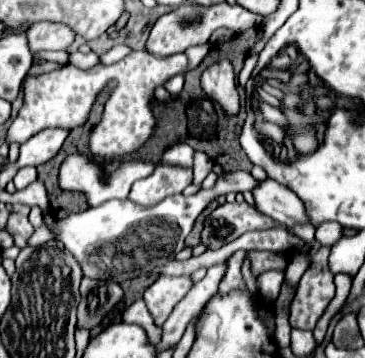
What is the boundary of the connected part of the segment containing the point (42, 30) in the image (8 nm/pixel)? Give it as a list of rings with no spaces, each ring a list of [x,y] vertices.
[[[39,22],[33,28],[27,30],[29,48],[31,52],[39,50],[63,50],[69,52],[75,42],[75,32],[69,30],[65,24],[53,24],[53,22]]]

